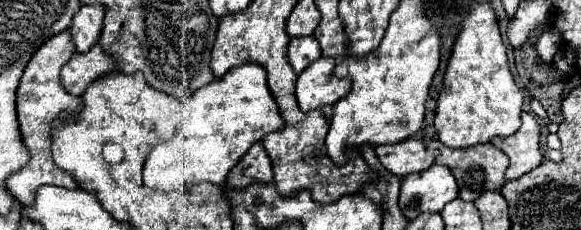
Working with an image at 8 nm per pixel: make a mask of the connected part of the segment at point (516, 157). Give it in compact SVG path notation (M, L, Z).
M522 112L522 128L516 134L508 138L498 136L492 140L492 144L510 158L506 180L516 180L534 170L538 164L542 164L544 154L540 150L540 130L542 130L540 118Z

